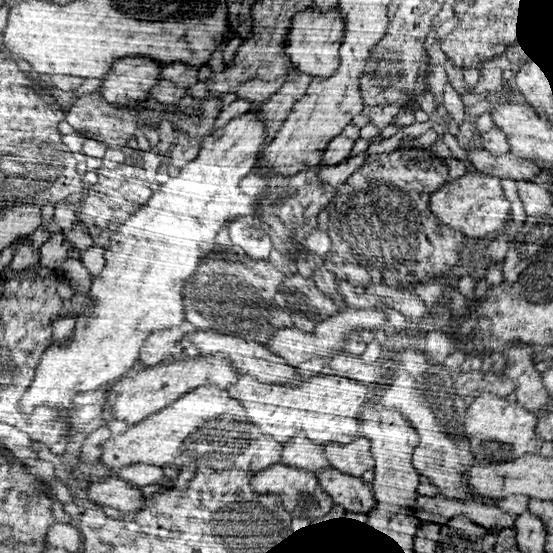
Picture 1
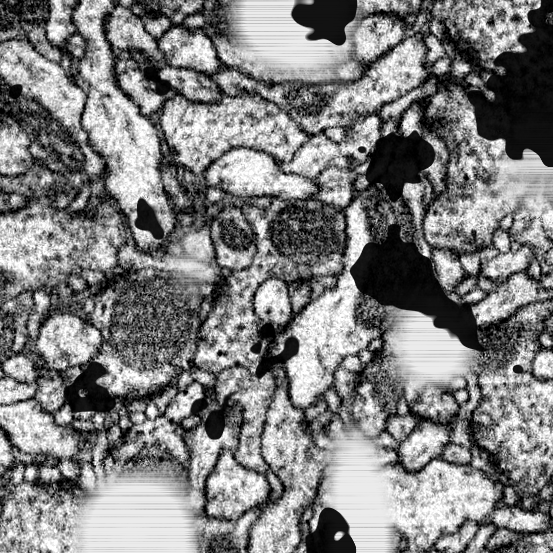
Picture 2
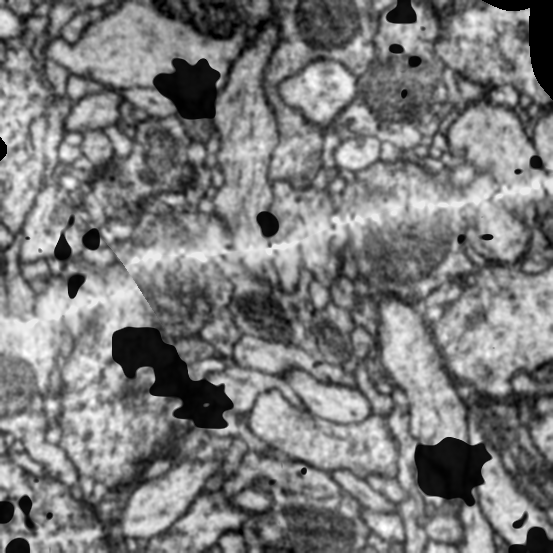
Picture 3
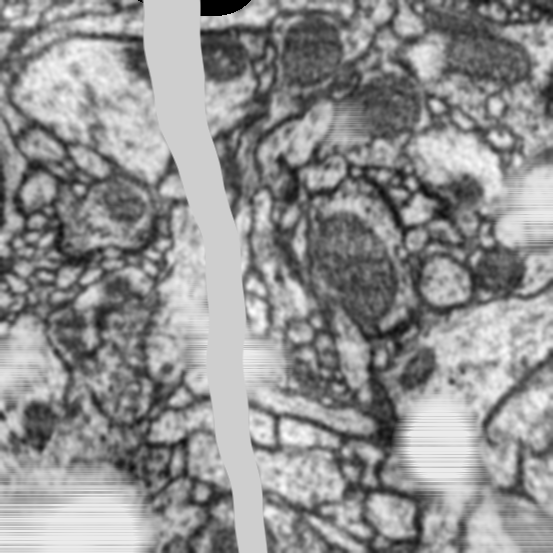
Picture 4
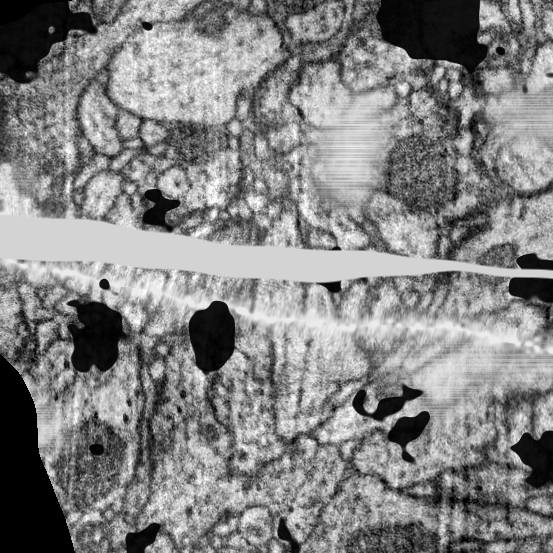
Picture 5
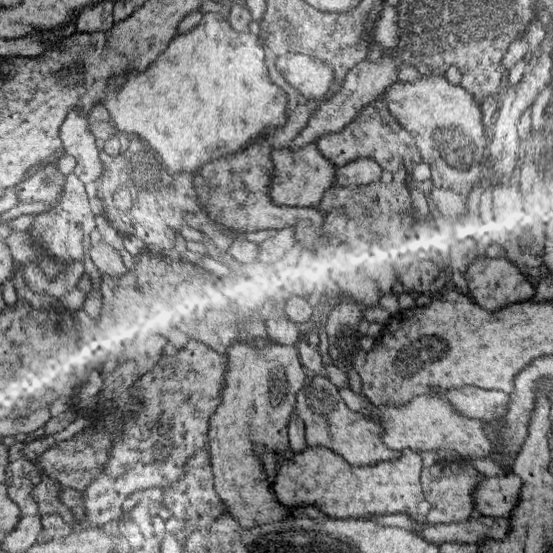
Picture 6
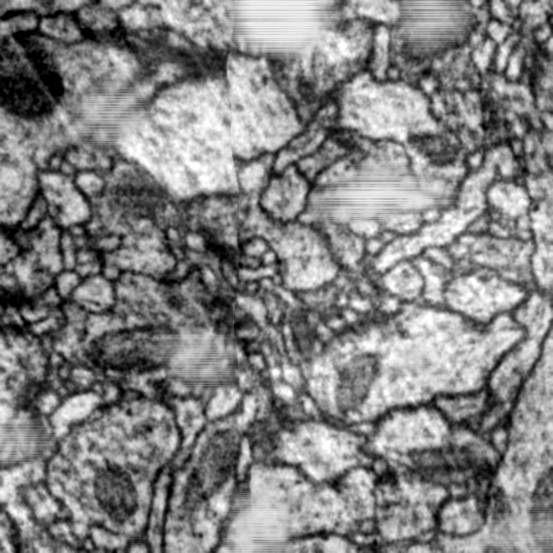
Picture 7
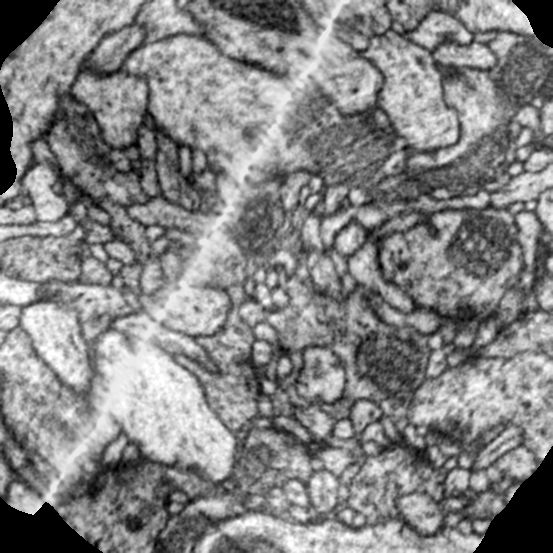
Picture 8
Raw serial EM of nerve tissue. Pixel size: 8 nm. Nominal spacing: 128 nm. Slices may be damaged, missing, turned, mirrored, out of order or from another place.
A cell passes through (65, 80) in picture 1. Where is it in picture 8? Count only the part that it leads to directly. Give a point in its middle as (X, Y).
(277, 500)

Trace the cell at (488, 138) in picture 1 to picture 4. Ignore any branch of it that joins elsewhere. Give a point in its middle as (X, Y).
(441, 231)

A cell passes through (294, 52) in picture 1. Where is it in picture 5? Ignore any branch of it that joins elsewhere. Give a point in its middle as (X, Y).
(321, 96)

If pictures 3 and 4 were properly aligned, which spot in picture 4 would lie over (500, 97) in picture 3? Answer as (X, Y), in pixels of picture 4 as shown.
(488, 135)

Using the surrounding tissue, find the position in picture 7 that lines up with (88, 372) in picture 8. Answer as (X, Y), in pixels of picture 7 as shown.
(309, 100)

